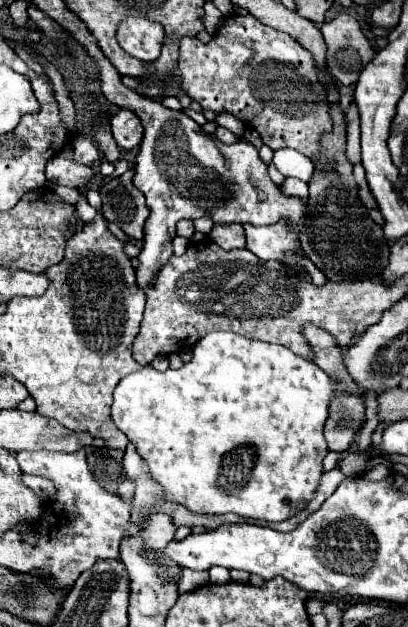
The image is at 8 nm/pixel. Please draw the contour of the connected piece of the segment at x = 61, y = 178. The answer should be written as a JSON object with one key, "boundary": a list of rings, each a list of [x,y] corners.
{"boundary":[[[55,156],[49,160],[49,166],[47,166],[47,180],[69,186],[69,188],[85,186],[91,176],[93,176],[91,166],[77,164],[73,158],[65,160],[61,156]]]}

